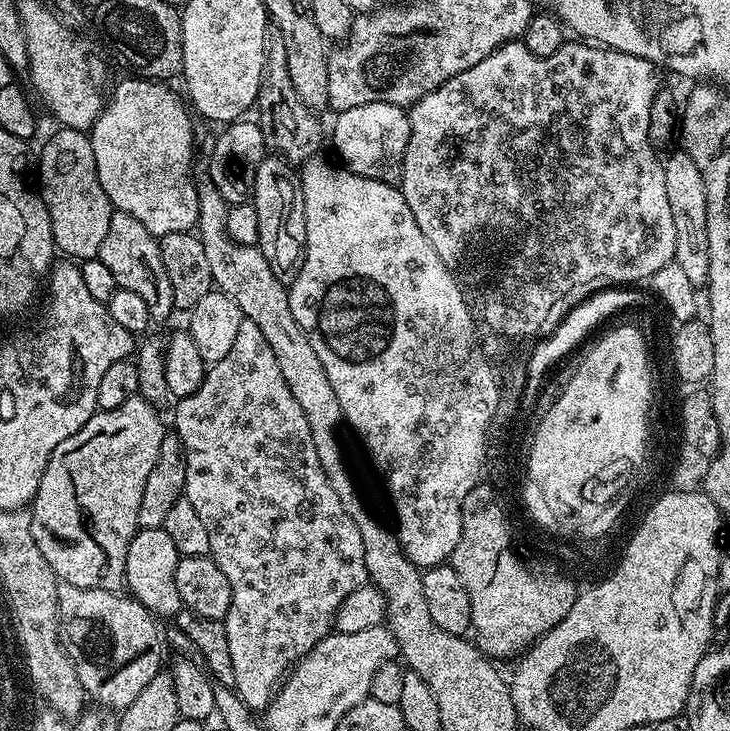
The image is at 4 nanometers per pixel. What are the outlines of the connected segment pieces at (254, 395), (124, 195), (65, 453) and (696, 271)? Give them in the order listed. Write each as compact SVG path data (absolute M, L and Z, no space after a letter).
M245 320L238 326L238 335L234 338L234 346L222 362L211 365L204 373L202 386L194 390L186 398L182 398L175 405L176 428L175 435L180 437L184 447L186 466L186 482L184 483L183 499L194 506L198 518L202 518L206 530L210 534L210 555L212 561L226 574L230 582L230 610L223 620L226 630L226 642L230 645L230 659L234 666L234 682L232 688L237 696L246 702L246 706L253 710L263 710L271 704L276 697L282 681L287 677L290 669L300 661L318 642L322 642L324 636L333 631L336 611L354 590L358 590L364 584L369 583L368 571L366 570L366 558L364 557L364 546L362 534L354 518L342 504L342 498L334 492L334 486L330 484L326 470L322 468L322 462L318 460L318 450L314 448L314 438L310 438L310 426L306 422L306 414L302 414L302 406L294 394L290 394L290 386L286 386L286 378L282 378L282 370L278 370L278 361L274 358L274 350L270 350L270 342L254 326L254 322Z
M147 78L132 79L136 80L124 80L113 92L111 89L100 117L90 129L98 182L102 182L102 190L106 190L106 198L110 198L113 209L138 218L138 222L142 222L152 236L159 238L175 232L191 232L200 213L198 190L192 172L192 151L196 148L193 113L183 99L180 101L168 89L167 83Z
M138 394L114 410L96 411L78 434L70 434L66 442L54 446L30 511L34 542L38 542L42 558L50 562L57 581L111 592L120 592L125 587L126 552L140 528L138 508L142 506L142 490L146 490L146 478L150 478L150 470L158 462L158 450L162 450L162 438L166 435L156 412L159 412L157 405Z
M677 150L672 157L664 160L666 174L666 198L670 198L670 214L674 214L674 246L678 266L682 266L686 278L695 286L708 283L710 270L710 246L706 239L706 186L702 182L702 170L694 163L694 158L683 150Z

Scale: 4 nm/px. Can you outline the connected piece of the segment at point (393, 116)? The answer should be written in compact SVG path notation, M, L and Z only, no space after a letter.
M366 102L366 106L350 106L350 110L335 113L336 121L330 128L330 144L336 147L339 159L351 172L362 174L366 178L374 178L378 182L399 185L404 169L406 146L410 142L410 122L408 112L399 104L390 102Z

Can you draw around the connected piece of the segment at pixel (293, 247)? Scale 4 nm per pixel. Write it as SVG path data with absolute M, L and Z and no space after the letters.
M265 158L254 176L254 194L251 201L258 214L258 247L270 262L270 270L285 286L292 283L306 246L306 210L297 169L283 158Z

